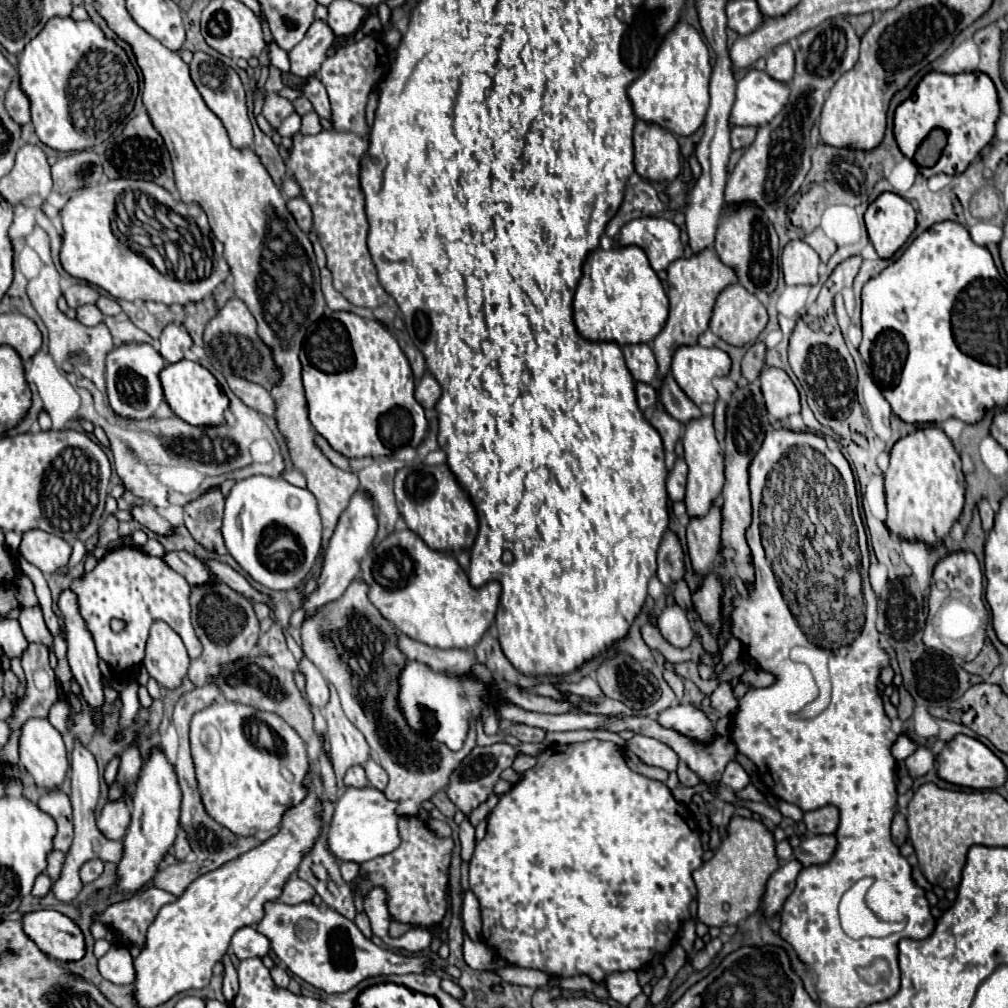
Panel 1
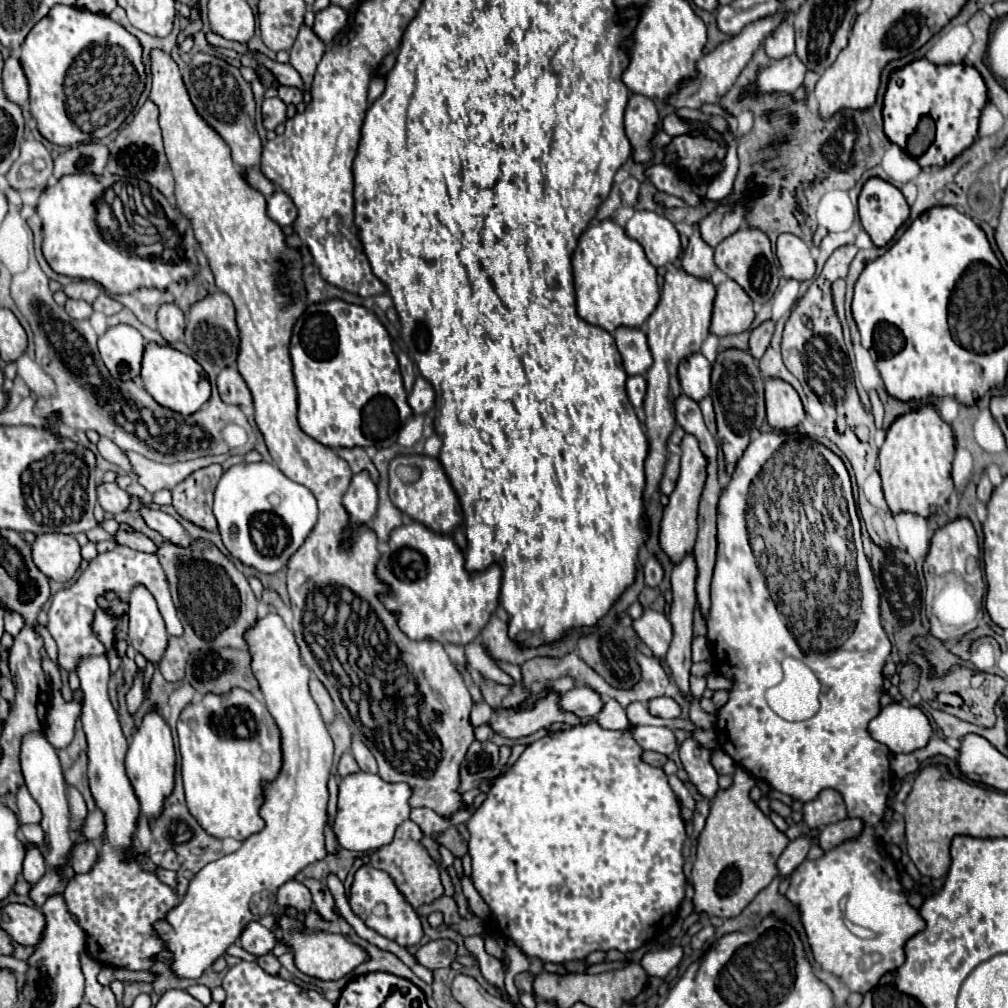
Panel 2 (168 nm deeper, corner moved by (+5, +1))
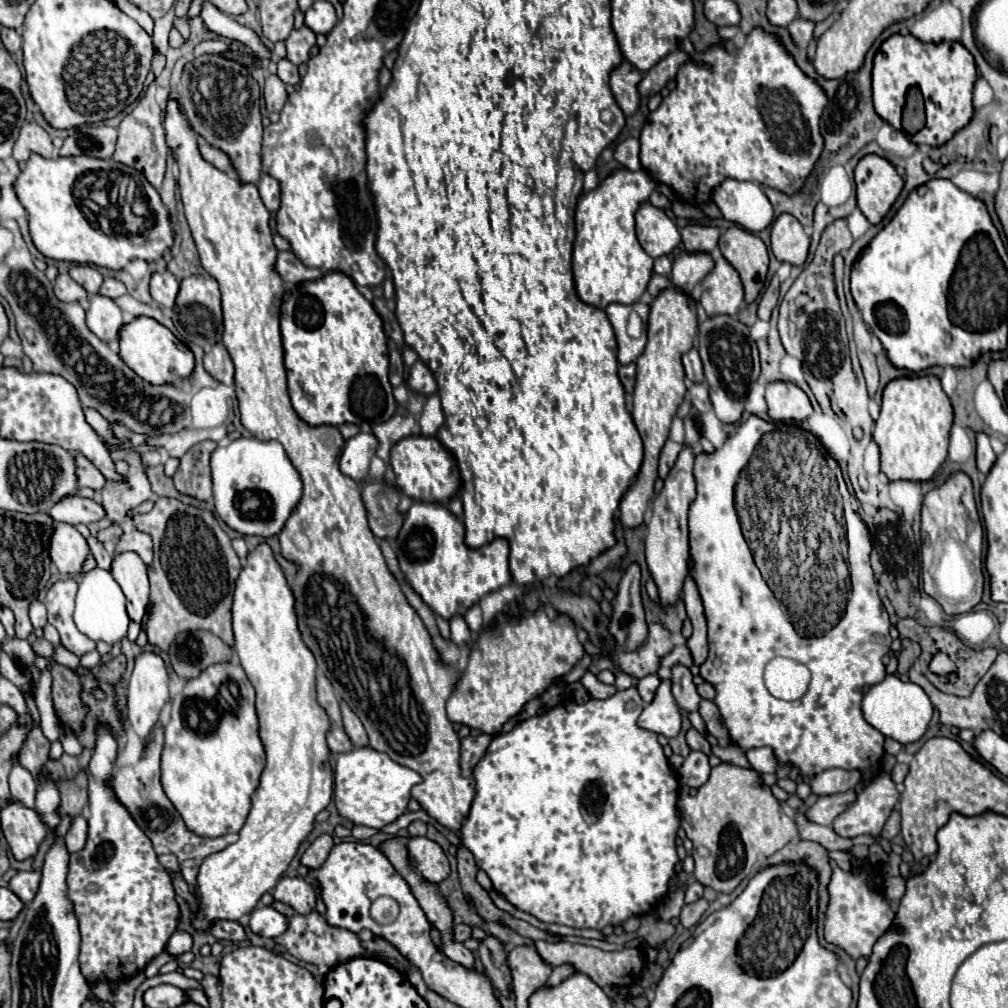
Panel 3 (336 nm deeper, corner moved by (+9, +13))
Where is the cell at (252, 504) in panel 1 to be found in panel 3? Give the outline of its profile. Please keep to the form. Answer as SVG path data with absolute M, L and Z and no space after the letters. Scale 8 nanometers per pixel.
M236 439L226 447L218 447L210 461L214 503L220 519L240 535L256 535L270 539L280 535L284 523L298 507L304 491L300 473L290 463L278 441L262 443L258 439Z

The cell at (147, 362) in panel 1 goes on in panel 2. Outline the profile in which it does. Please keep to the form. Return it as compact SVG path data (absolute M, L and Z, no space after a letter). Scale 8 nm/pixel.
M130 325L108 327L98 339L98 351L110 373L118 379L130 379L140 375L140 363L144 355L144 337Z

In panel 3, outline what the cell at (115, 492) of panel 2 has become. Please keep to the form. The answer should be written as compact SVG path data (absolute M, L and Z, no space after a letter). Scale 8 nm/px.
M76 455L76 473L78 473L78 481L80 487L90 487L94 491L100 491L106 485L104 475L96 469L96 465L92 465L92 461L88 461L84 455Z

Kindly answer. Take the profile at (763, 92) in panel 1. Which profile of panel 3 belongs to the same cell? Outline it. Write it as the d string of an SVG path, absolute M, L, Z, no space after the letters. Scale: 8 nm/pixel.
M800 17L796 21L792 21L792 25L788 25L788 33L790 33L790 37L798 49L808 47L808 43L812 41L812 31L814 31L812 21L804 21Z

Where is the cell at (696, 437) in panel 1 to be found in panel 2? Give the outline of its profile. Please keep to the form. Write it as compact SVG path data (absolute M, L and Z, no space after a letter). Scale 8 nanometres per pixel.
M686 435L682 439L682 459L680 459L680 477L676 481L676 489L670 495L670 503L662 511L660 521L660 547L670 557L674 565L678 565L688 553L694 551L696 531L698 531L698 503L706 481L706 457L702 455L698 441L694 435Z

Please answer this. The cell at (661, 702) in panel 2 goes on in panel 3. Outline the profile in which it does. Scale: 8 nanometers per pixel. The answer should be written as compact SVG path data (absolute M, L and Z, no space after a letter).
M648 675L648 677L644 677L644 679L638 681L638 687L636 687L636 689L638 689L640 697L642 697L646 703L650 703L650 701L654 699L658 687L660 687L660 679L658 679L656 675Z

